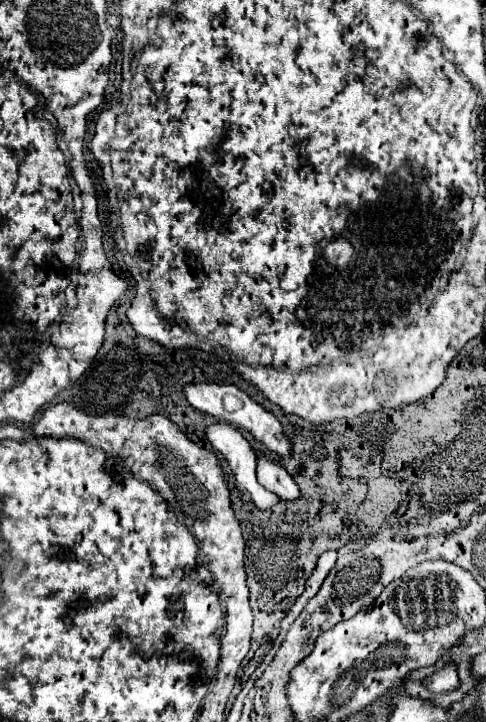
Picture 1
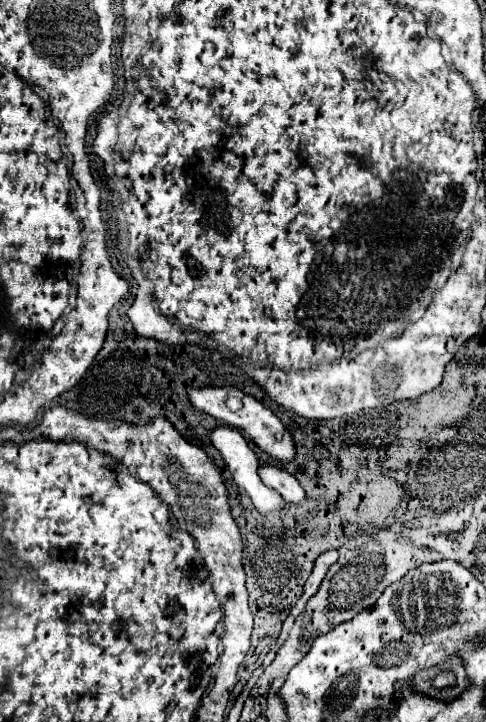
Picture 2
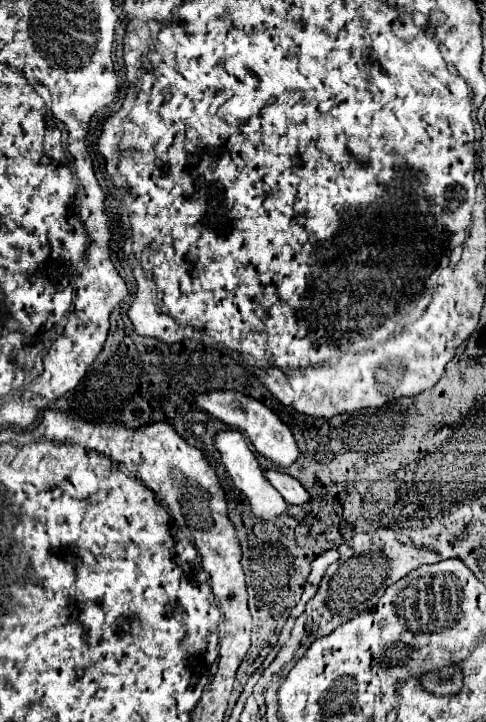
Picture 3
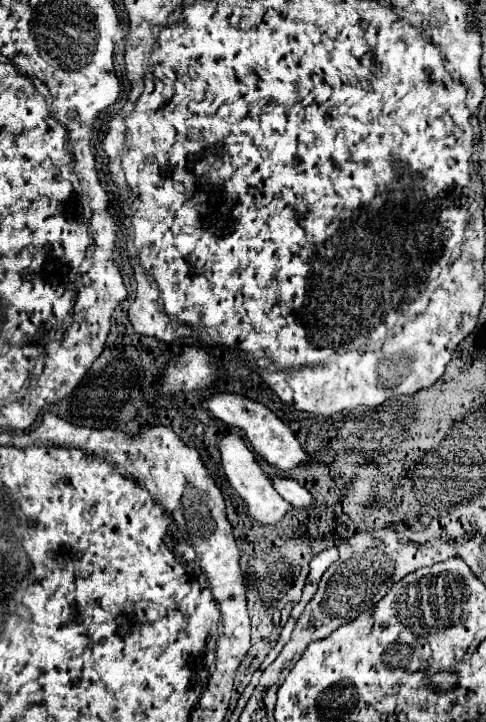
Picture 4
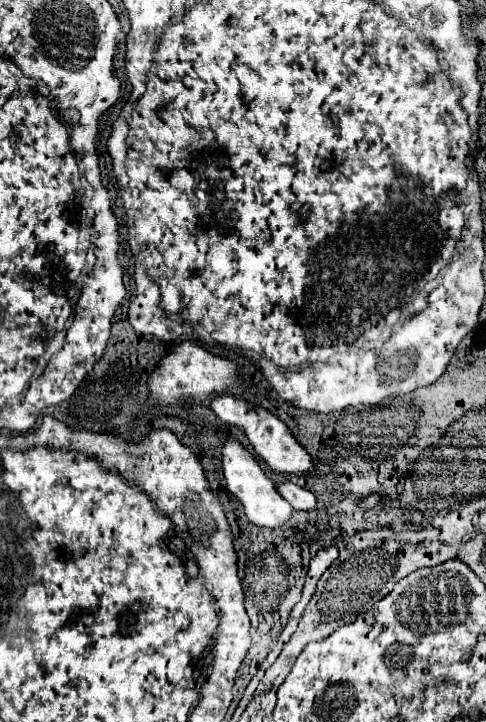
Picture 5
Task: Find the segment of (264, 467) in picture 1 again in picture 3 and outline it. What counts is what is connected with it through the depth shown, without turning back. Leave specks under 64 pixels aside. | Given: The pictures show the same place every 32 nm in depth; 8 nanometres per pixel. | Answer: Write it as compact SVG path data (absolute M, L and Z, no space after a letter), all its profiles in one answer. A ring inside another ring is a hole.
M264 470L262 472L264 478L282 494L282 498L288 502L288 504L304 504L308 500L308 492L302 488L302 484L288 476L286 472L278 472L278 470Z

